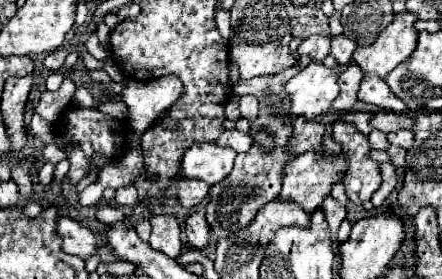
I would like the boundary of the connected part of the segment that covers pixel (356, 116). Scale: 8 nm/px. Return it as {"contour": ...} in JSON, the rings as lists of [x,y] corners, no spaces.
{"contour":[[[351,112],[351,114],[341,114],[339,120],[345,120],[345,122],[351,122],[355,124],[363,134],[369,134],[373,128],[369,128],[369,120],[371,120],[371,114],[369,112]]]}

